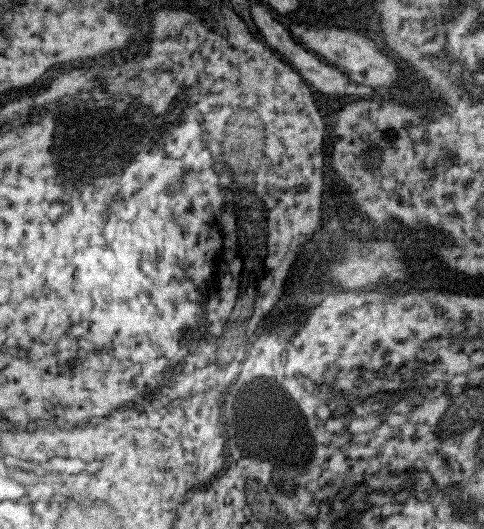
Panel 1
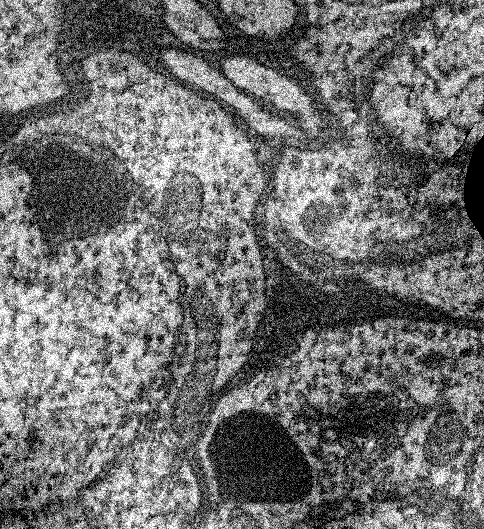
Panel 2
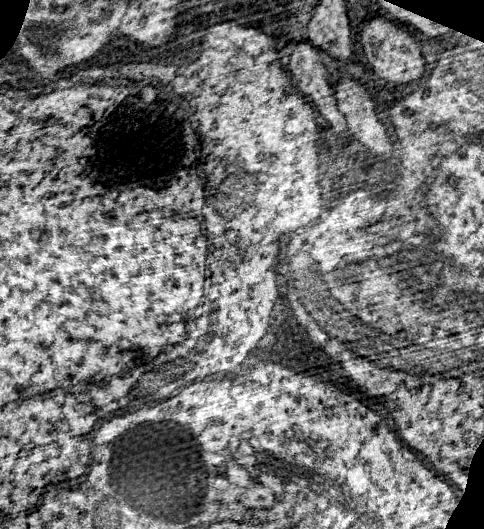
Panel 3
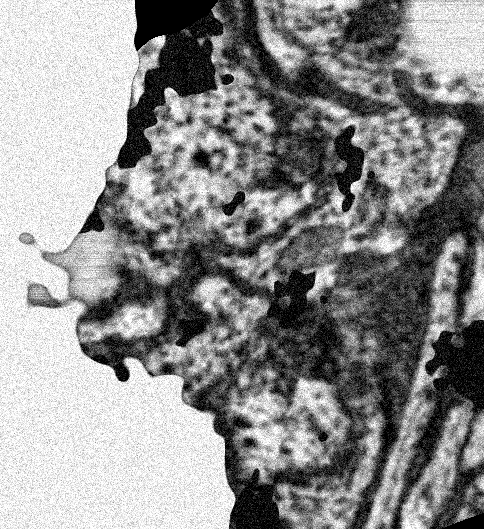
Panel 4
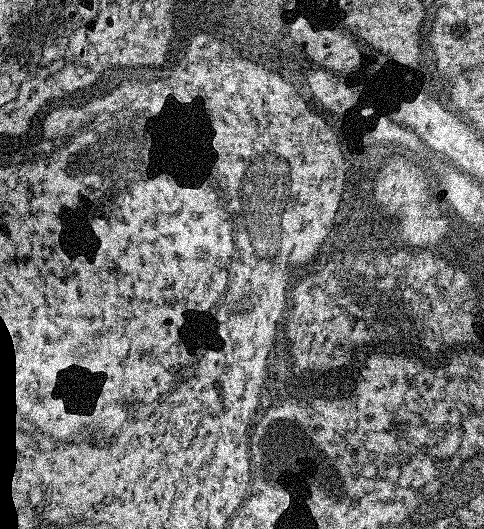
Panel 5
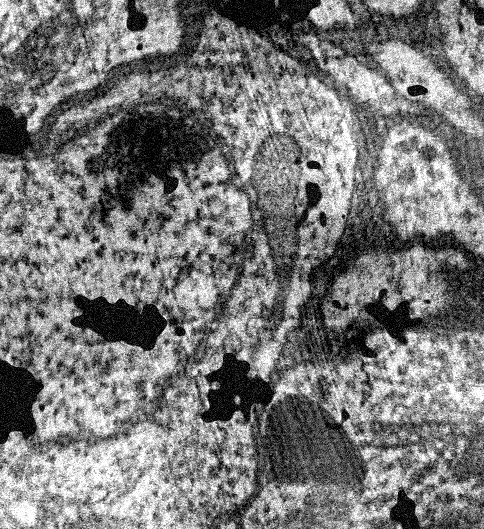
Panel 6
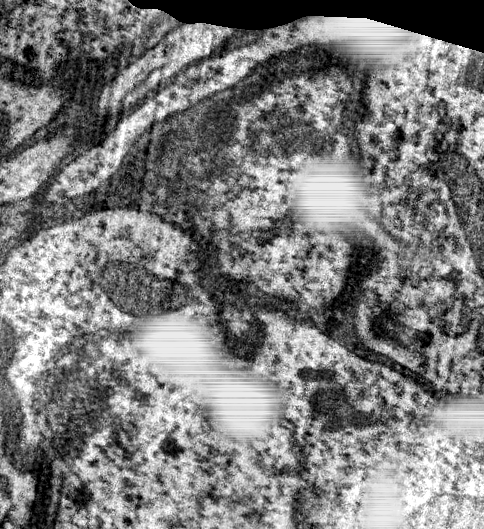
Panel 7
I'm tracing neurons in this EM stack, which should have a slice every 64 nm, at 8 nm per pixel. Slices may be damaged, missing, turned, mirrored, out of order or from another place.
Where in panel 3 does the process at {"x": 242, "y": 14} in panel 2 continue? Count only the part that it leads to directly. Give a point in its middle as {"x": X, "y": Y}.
{"x": 393, "y": 55}

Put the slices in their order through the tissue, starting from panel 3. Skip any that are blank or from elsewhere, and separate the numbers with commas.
3, 2, 1, 6, 5, 7, 4

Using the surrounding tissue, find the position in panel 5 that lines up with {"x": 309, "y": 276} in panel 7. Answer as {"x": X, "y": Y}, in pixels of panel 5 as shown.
{"x": 302, "y": 363}

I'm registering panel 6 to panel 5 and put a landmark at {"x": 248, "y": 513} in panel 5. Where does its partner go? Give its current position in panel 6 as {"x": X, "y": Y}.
{"x": 260, "y": 502}

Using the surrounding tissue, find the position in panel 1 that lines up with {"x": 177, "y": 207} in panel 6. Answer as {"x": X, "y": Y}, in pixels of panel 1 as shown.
{"x": 140, "y": 184}

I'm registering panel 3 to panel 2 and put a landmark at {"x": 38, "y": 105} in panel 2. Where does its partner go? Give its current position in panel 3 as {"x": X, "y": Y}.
{"x": 155, "y": 56}

